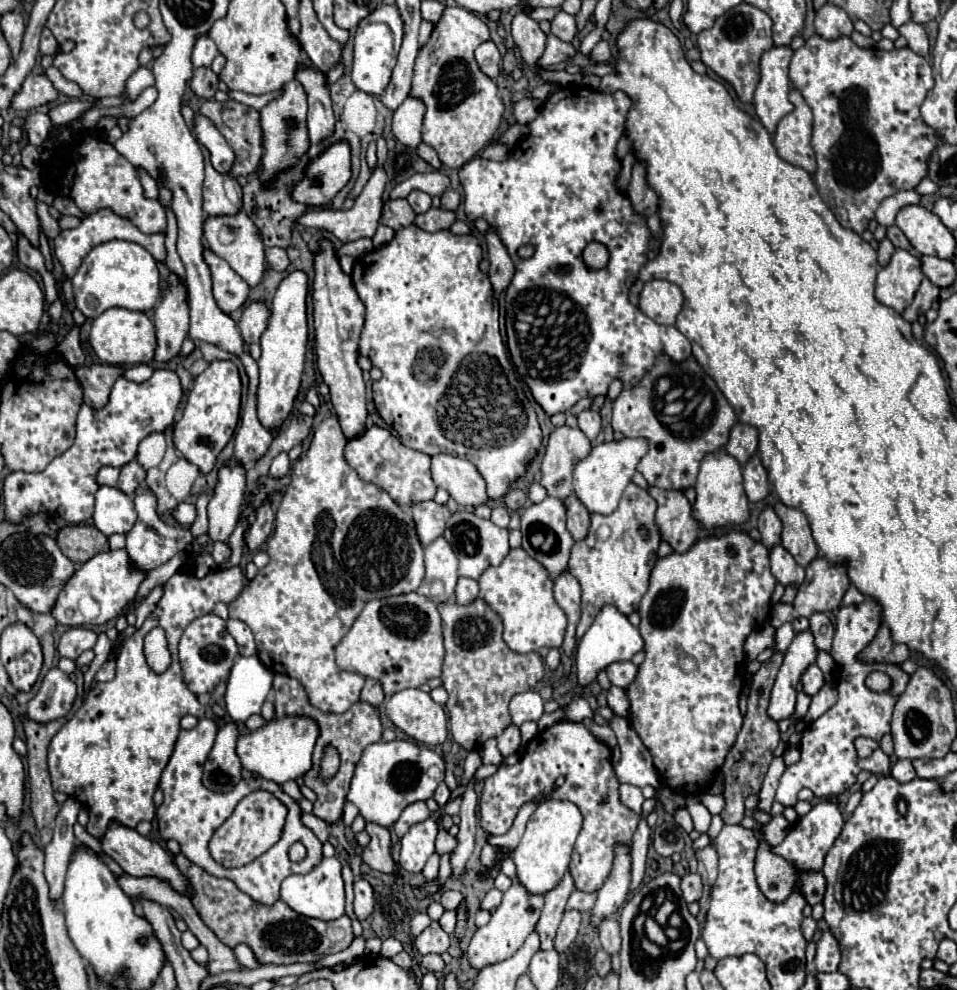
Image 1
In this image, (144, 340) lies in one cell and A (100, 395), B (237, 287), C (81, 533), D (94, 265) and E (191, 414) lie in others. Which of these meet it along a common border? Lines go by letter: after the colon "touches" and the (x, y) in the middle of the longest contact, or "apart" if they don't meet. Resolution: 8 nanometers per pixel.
A: touches (112, 364)
B: apart
C: apart
D: touches (121, 307)
E: apart

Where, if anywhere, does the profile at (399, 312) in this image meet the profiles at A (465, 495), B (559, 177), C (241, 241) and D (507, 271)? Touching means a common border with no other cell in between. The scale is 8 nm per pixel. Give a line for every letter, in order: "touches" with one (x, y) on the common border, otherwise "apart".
A: touches (451, 454)
B: touches (511, 362)
C: apart
D: touches (491, 285)

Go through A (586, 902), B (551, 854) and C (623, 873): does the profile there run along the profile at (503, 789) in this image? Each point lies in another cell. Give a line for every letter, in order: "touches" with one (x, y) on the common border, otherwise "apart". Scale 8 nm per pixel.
A: touches (585, 891)
B: touches (581, 823)
C: touches (613, 863)

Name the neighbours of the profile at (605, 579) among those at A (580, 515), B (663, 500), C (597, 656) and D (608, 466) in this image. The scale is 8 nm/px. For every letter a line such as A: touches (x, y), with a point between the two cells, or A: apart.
A: touches (588, 530)
B: touches (655, 514)
C: touches (598, 613)
D: touches (617, 505)

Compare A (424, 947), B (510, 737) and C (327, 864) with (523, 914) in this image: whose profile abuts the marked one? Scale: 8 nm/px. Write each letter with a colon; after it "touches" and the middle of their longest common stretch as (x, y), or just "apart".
A: apart
B: apart
C: apart

